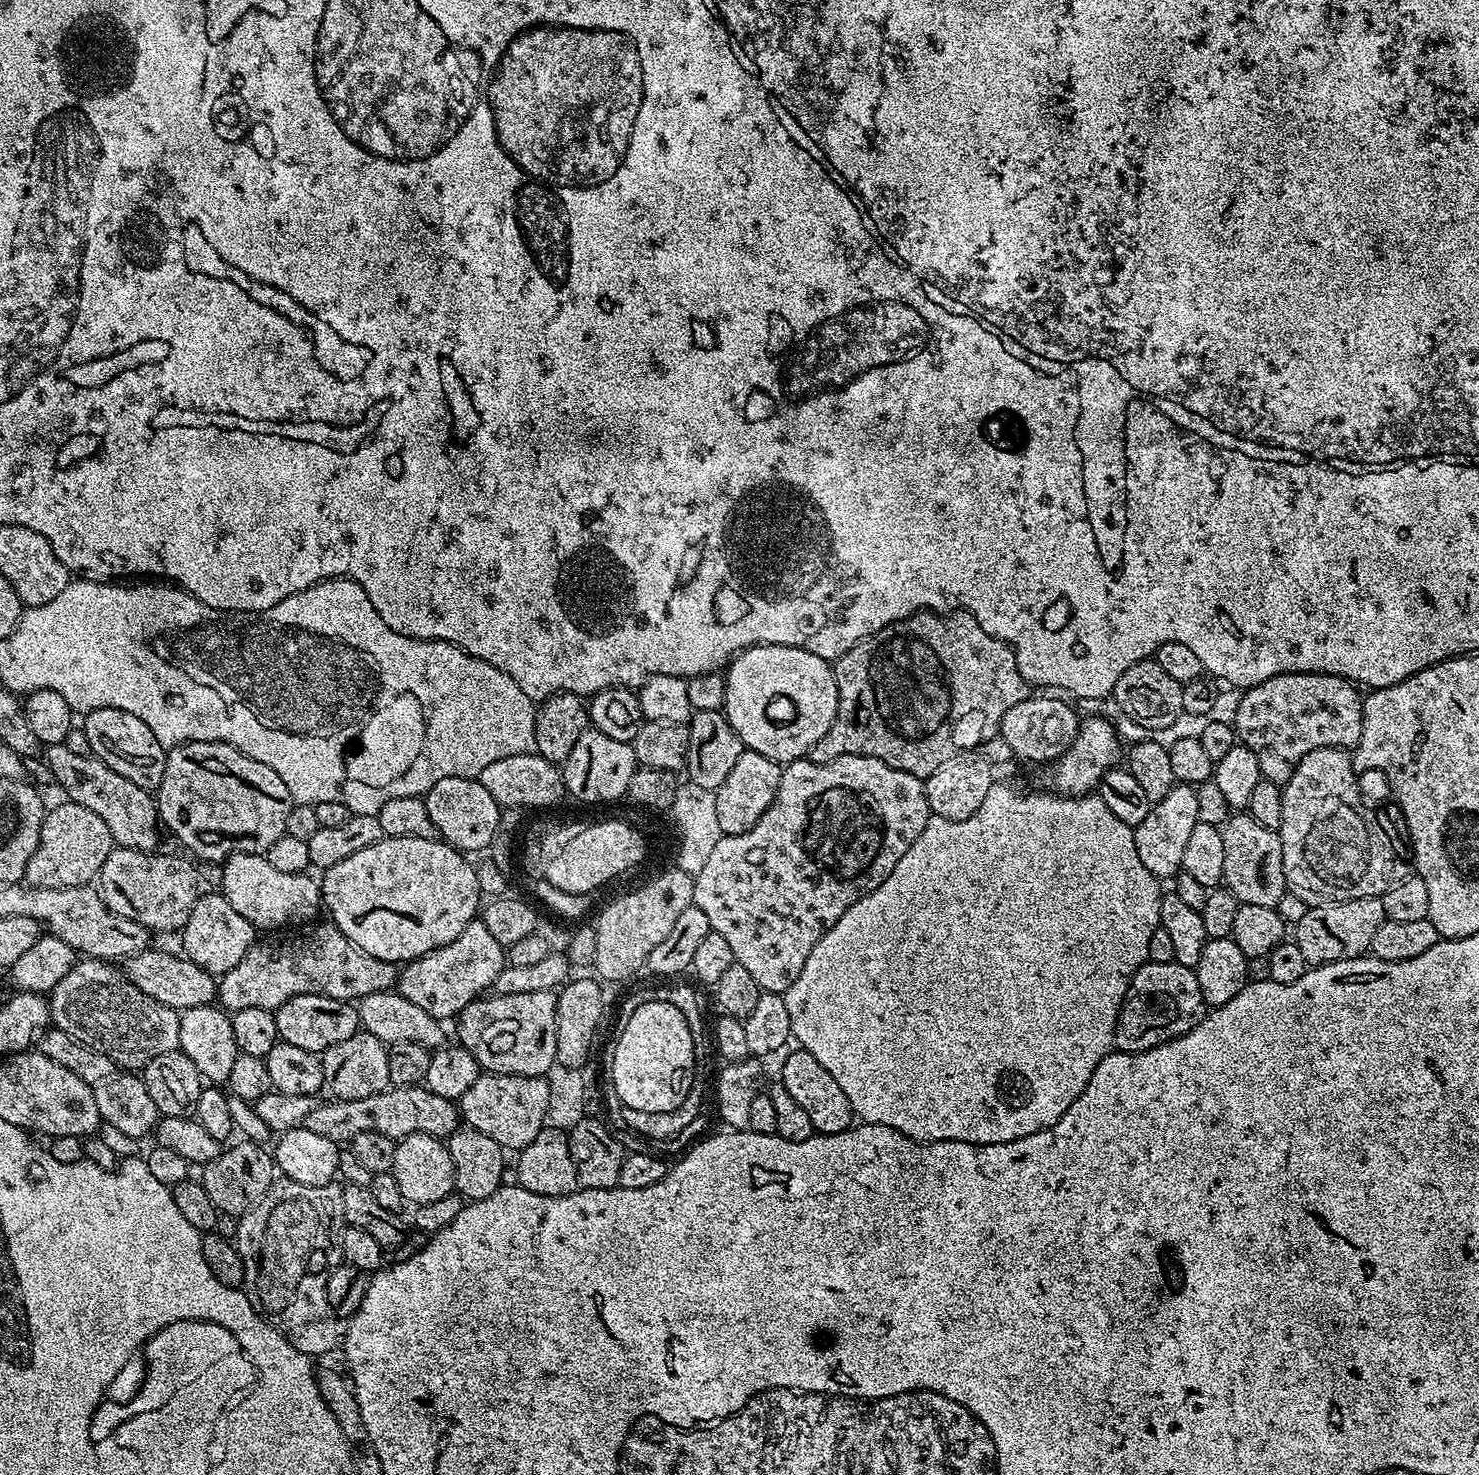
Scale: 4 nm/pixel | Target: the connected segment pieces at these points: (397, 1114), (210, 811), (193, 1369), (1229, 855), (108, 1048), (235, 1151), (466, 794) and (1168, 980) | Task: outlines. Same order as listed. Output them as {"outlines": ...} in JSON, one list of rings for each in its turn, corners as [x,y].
{"outlines":[[[[389,1086],[384,1092],[370,1094],[370,1098],[354,1098],[353,1100],[328,1098],[325,1104],[324,1101],[318,1102],[314,1110],[306,1114],[302,1126],[321,1138],[330,1138],[330,1142],[343,1145],[345,1142],[351,1142],[356,1135],[367,1132],[386,1135],[395,1142],[414,1134],[447,1138],[457,1131],[461,1124],[462,1117],[459,1107],[453,1101],[434,1094],[429,1088]]],[[[222,742],[179,744],[171,749],[166,755],[166,770],[159,788],[155,789],[154,799],[161,825],[167,831],[169,828],[180,839],[181,846],[189,848],[200,862],[223,862],[239,852],[267,853],[278,838],[285,836],[286,817],[294,803],[290,790],[286,790],[286,782],[282,782],[270,766],[254,762],[254,758]]],[[[175,1320],[162,1330],[158,1330],[142,1349],[144,1364],[148,1367],[142,1372],[142,1377],[147,1381],[146,1384],[142,1384],[143,1391],[127,1397],[130,1402],[127,1409],[116,1408],[113,1403],[96,1406],[90,1426],[93,1445],[100,1445],[102,1438],[114,1430],[112,1426],[130,1412],[158,1410],[159,1406],[164,1406],[166,1394],[174,1384],[184,1380],[199,1380],[199,1377],[206,1375],[207,1371],[220,1364],[220,1361],[240,1352],[240,1343],[236,1341],[234,1334],[230,1334],[230,1330],[218,1326],[213,1320]]],[[[1232,814],[1224,821],[1220,833],[1222,834],[1222,851],[1226,854],[1222,857],[1222,870],[1226,873],[1222,881],[1223,887],[1232,892],[1234,898],[1239,900],[1241,904],[1275,908],[1278,898],[1282,898],[1286,891],[1284,867],[1282,866],[1282,842],[1279,831],[1254,822],[1254,818],[1250,815]]],[[[91,958],[77,959],[76,964],[54,986],[47,997],[48,1014],[51,1023],[70,1038],[74,1038],[82,1046],[90,1046],[98,1050],[98,1054],[106,1054],[124,1070],[140,1070],[150,1062],[150,1058],[158,1058],[158,1054],[175,1052],[180,1046],[180,1012],[170,1006],[162,1006],[162,1002],[154,1002],[142,990],[138,990],[124,977],[119,967],[113,966],[106,960]]],[[[244,1140],[241,1144],[229,1143],[210,1163],[203,1165],[198,1179],[203,1184],[210,1202],[214,1202],[217,1213],[228,1213],[239,1217],[256,1205],[267,1194],[274,1183],[274,1156],[271,1151],[259,1148]]],[[[441,776],[433,779],[423,802],[426,810],[430,810],[430,822],[434,822],[439,839],[453,848],[473,854],[484,847],[485,851],[495,841],[502,809],[498,802],[494,802],[494,798],[490,798],[490,790],[486,790],[479,779],[470,776]]],[[[1145,962],[1132,976],[1112,1042],[1117,1052],[1141,1052],[1162,1046],[1198,1026],[1206,1011],[1202,990],[1198,990],[1195,971],[1175,962]]]]}

